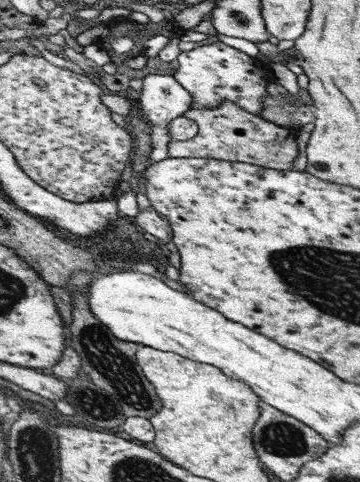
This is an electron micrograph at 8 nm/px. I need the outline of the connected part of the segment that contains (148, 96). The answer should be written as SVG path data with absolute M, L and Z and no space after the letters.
M148 74L142 78L143 86L139 102L141 110L148 116L148 119L153 124L152 127L152 151L148 156L147 165L145 168L165 160L168 157L168 144L172 140L168 129L168 124L179 118L183 113L191 109L192 94L183 88L173 75Z

